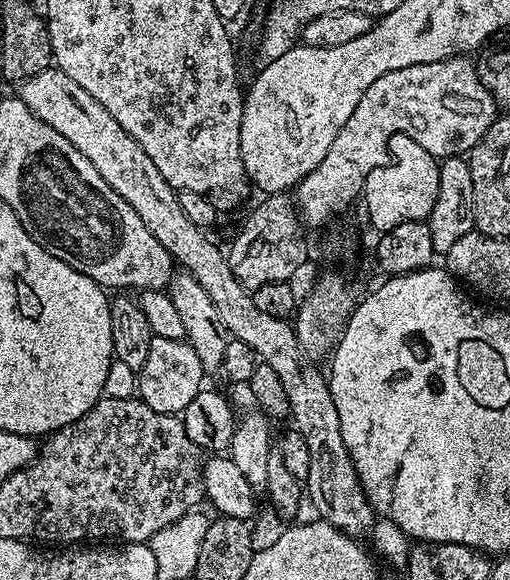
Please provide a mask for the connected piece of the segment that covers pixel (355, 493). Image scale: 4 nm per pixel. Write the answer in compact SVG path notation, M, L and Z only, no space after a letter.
M50 66L44 72L28 77L18 85L18 99L33 110L41 122L53 126L61 138L69 138L93 166L97 166L97 174L137 210L141 222L161 246L170 254L182 269L193 274L197 282L209 294L213 306L221 313L221 322L225 322L228 333L234 339L245 342L262 363L273 366L281 378L281 386L285 386L285 394L289 394L291 416L295 424L294 431L305 438L305 446L309 446L309 474L305 481L305 496L316 508L318 515L337 530L341 530L352 538L360 538L372 531L377 524L377 513L367 500L365 490L359 481L357 470L353 466L353 458L345 446L345 438L341 438L341 418L337 418L337 406L333 402L331 385L328 377L319 373L314 359L297 342L294 323L290 319L282 320L273 314L265 314L260 310L254 295L233 274L227 261L227 252L219 249L207 237L208 233L198 228L181 210L179 193L161 178L161 170L153 166L153 158L141 150L141 146L131 135L93 98L93 94L85 94L69 74Z

